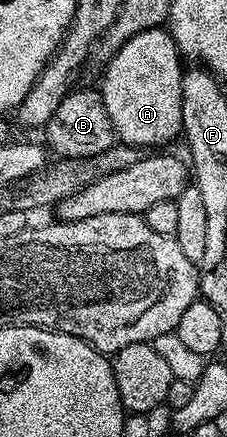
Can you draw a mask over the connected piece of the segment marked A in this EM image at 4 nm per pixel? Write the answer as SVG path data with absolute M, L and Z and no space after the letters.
M161 26L142 30L142 34L134 34L130 42L120 47L111 60L107 61L104 81L98 84L98 90L106 102L106 114L110 114L110 122L116 127L117 137L125 144L132 144L141 150L156 150L159 144L168 144L177 135L181 135L182 122L182 78L185 69L180 68L182 57L176 49L176 43L167 27Z

